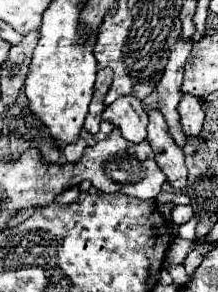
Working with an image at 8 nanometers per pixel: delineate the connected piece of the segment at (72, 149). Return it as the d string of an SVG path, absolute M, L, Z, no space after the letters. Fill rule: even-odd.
M79 138L75 144L67 144L67 146L63 148L63 154L65 154L65 158L67 158L69 162L77 162L77 160L81 158L85 146L87 146L87 142L85 142L83 138Z

